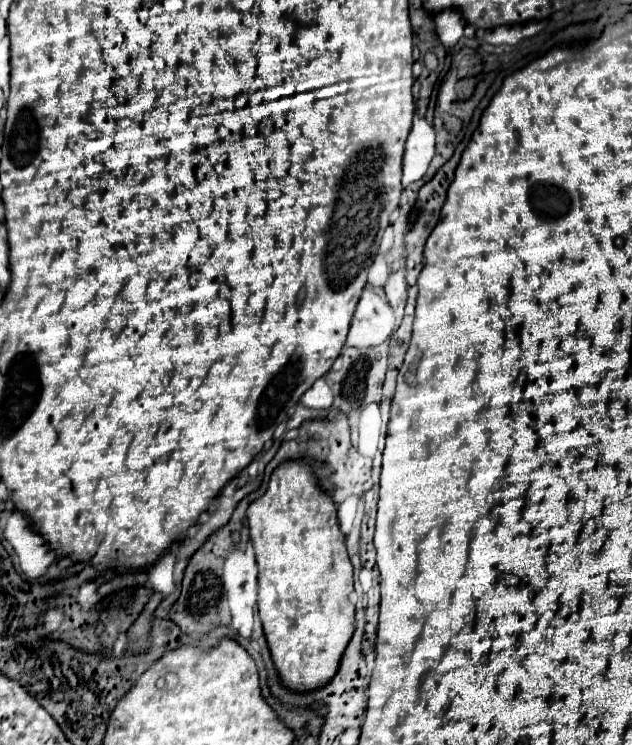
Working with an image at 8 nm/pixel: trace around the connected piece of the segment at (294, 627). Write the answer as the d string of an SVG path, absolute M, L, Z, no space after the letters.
M282 463L272 473L268 491L248 507L250 539L258 563L258 611L280 683L294 693L322 689L338 673L342 653L350 643L356 619L350 595L354 591L352 563L338 527L336 507L314 487L314 473L306 463Z

